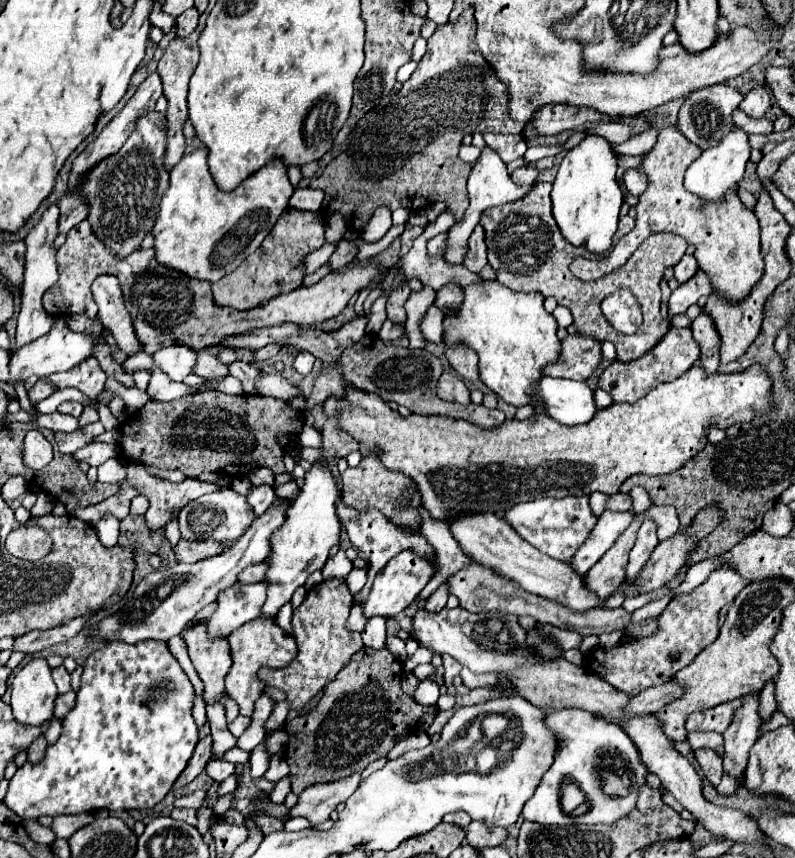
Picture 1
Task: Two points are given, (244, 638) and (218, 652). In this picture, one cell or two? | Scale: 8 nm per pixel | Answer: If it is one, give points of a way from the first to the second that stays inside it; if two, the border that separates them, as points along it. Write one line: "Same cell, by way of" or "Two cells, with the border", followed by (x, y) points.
Two cells, with the border (228, 639), (229, 655), (232, 657), (232, 665), (225, 679), (225, 689), (226, 692), (238, 703), (239, 715)

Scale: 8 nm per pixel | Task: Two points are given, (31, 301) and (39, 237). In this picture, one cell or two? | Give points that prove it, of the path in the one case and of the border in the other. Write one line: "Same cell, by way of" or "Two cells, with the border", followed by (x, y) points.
Same cell, by way of (36, 254)

